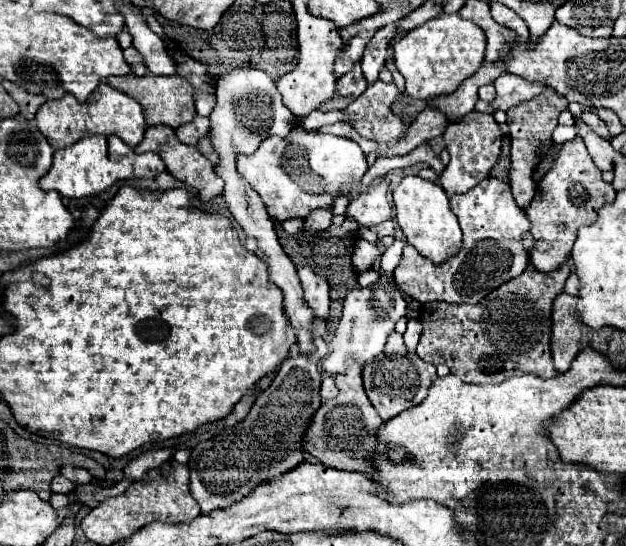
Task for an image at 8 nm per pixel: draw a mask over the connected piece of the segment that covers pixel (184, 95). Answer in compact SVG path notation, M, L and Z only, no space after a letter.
M129 73L123 77L109 77L107 83L119 89L121 93L127 93L129 97L133 97L143 107L143 115L149 125L167 125L167 127L177 129L195 119L195 99L193 99L195 89L187 79L181 79L179 75L157 77L157 75L147 73L145 77L137 77Z

